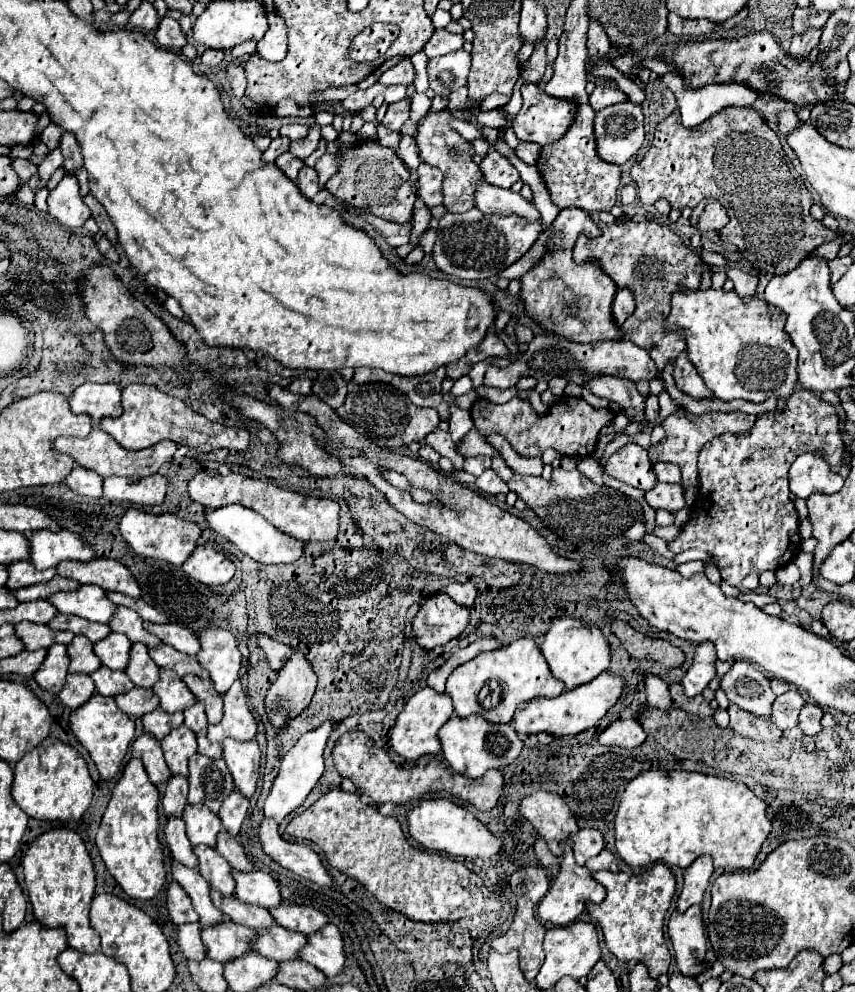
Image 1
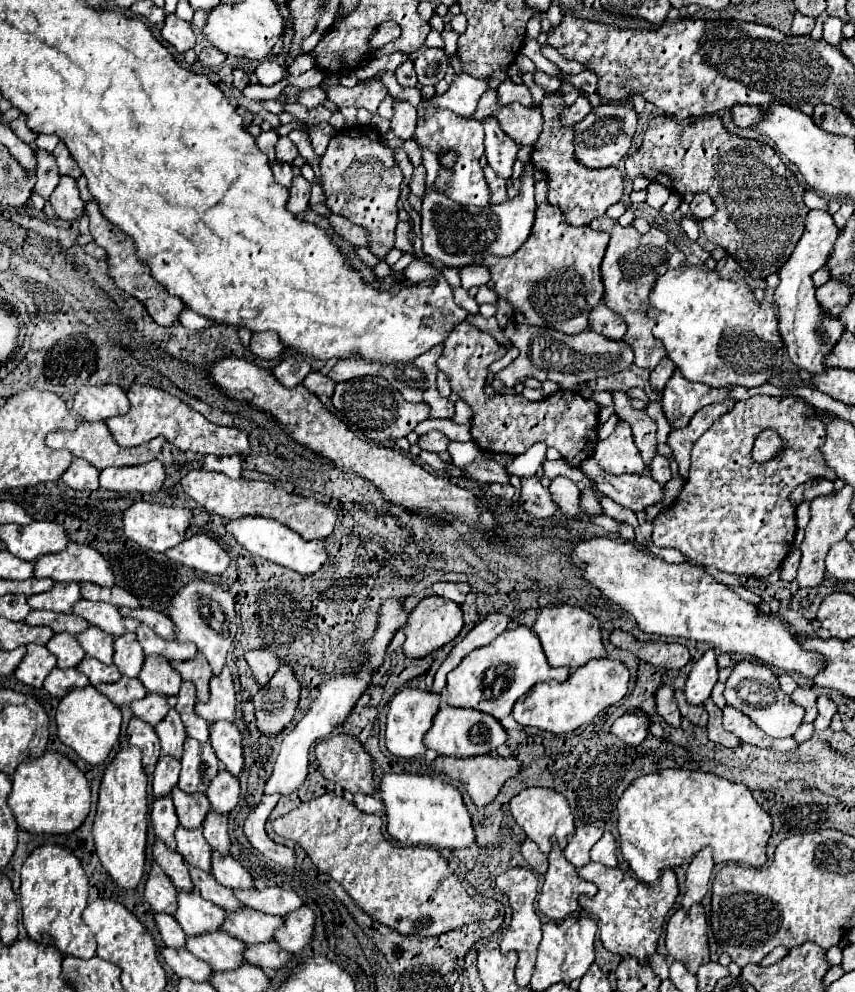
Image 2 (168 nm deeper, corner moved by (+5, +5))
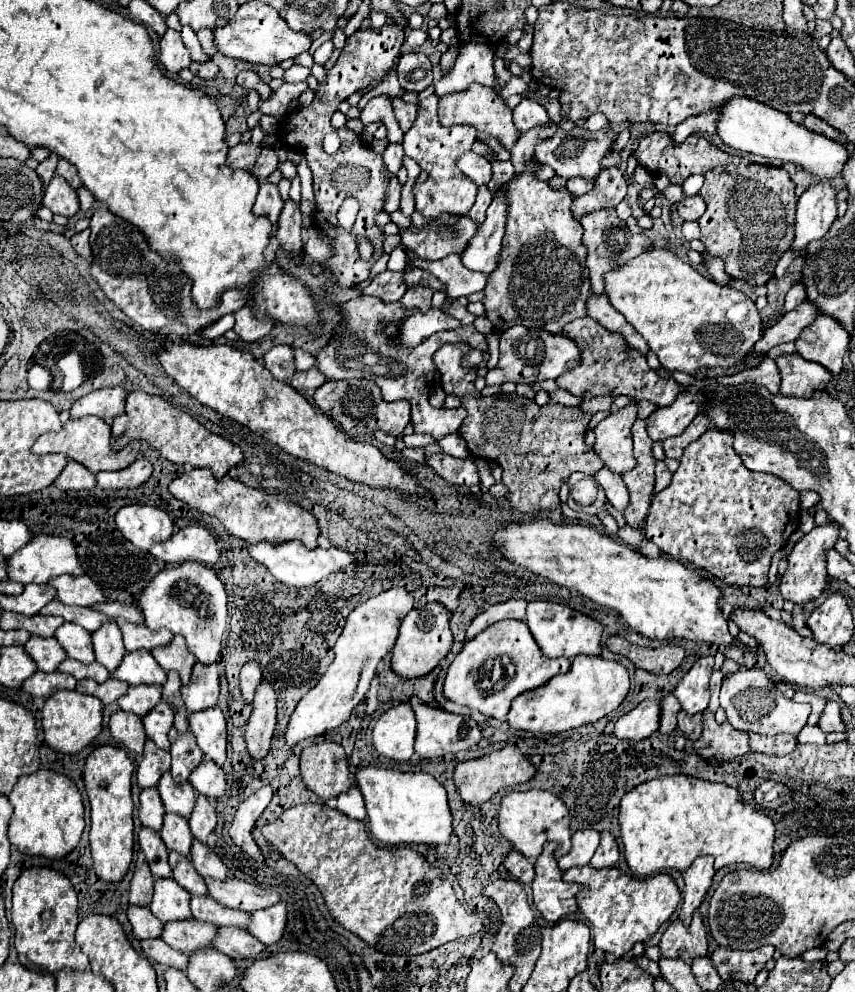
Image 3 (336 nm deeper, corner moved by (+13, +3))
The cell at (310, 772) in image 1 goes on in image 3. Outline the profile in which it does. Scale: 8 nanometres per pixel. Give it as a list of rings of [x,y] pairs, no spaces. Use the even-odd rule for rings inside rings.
[[[390,588],[362,602],[350,612],[342,628],[342,634],[338,636],[334,646],[334,654],[336,654],[334,662],[320,678],[320,682],[298,702],[290,718],[290,724],[286,730],[286,744],[290,748],[310,736],[322,736],[324,732],[344,724],[350,718],[352,710],[364,700],[370,688],[370,682],[376,676],[378,664],[394,648],[400,622],[412,608],[414,608],[414,598],[408,590]]]

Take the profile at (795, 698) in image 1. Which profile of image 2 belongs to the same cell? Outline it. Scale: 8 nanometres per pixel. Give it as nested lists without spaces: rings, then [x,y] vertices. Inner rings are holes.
[[[798,686],[790,694],[790,700],[804,708],[804,722],[814,722],[814,718],[816,718],[816,708],[814,708],[816,706],[816,692],[814,690]]]

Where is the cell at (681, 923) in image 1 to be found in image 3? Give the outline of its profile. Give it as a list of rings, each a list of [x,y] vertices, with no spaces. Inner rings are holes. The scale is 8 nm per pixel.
[[[696,910],[692,924],[686,928],[680,920],[674,920],[668,930],[662,934],[660,940],[662,956],[666,958],[680,958],[684,962],[692,962],[694,956],[706,956],[708,954],[708,936],[706,928],[702,924],[702,916]]]

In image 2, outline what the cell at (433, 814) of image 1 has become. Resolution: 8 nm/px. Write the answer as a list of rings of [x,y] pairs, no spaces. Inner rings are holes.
[[[384,774],[382,802],[388,816],[388,832],[406,846],[432,846],[432,848],[470,848],[476,844],[472,818],[462,802],[462,794],[432,776],[418,774]]]

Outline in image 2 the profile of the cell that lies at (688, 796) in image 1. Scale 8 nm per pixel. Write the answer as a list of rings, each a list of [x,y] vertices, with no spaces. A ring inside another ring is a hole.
[[[664,770],[636,778],[626,788],[626,794],[618,800],[618,832],[622,856],[634,874],[644,882],[654,882],[664,868],[690,864],[702,846],[712,846],[714,862],[736,860],[746,866],[762,866],[766,862],[766,842],[772,832],[772,820],[744,784],[694,770]]]

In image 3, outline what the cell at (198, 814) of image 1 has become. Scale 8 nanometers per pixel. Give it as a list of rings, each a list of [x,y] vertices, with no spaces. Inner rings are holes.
[[[164,772],[162,778],[158,780],[158,792],[160,798],[164,802],[166,812],[174,812],[182,818],[188,818],[192,808],[194,808],[194,800],[196,800],[196,792],[188,782],[176,784],[170,776],[170,772]]]

